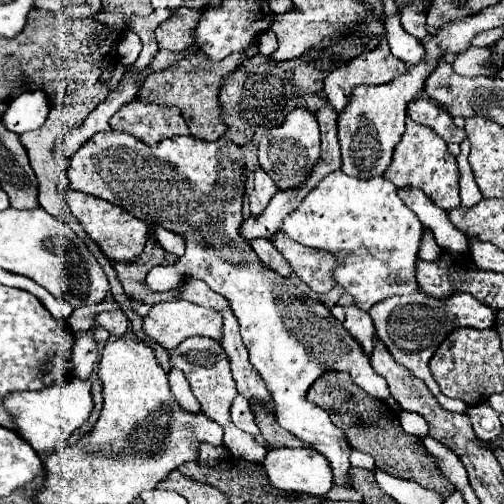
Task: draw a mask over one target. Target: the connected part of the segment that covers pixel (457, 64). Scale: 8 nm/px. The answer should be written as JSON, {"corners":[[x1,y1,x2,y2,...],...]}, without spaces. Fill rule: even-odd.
{"corners":[[470,47,466,53,460,53,454,59,452,67,462,77,476,77,476,75,494,77,498,73,498,65,492,63,492,49,480,47]]}

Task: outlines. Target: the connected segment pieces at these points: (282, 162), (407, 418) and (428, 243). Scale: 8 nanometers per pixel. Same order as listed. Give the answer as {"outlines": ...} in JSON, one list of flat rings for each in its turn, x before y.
{"outlines":[[[294,107,286,115,282,125,266,129,258,145,260,167,270,177,274,177,274,181,278,183,278,189,300,187,308,179,318,157,320,157,320,129,318,129,316,117,306,107]],[[402,411,398,415,400,419,400,425,402,429,408,433,408,435,414,435,414,437,420,437,424,439,428,435,428,425,424,421,424,417,420,417,418,413,410,413,410,411]],[[424,229,424,237,422,237,422,245,420,245,418,257,420,259,426,259,426,261,436,261,438,255,440,255,440,247,434,243,432,231,426,231]]]}

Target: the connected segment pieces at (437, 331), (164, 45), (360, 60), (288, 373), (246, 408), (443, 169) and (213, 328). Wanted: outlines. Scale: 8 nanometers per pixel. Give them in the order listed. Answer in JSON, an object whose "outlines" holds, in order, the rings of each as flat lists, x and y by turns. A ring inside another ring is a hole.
{"outlines":[[[420,291,406,295,406,297,390,297,388,301,380,301,368,313,374,321,378,339,384,341,384,345,390,351,390,355,394,357,394,361,400,363,402,367,406,367,414,377,422,379,428,385,430,393,438,399,438,403,444,409,454,411,454,413,464,413,466,405,460,399,450,399,440,393,438,383,434,381,434,377,428,369,428,361,434,355,434,351,438,349,438,345,446,339,446,335,450,335,454,329,458,329,458,327,492,327,496,321,496,313,490,307,476,301,476,297,472,297,470,293,454,293,448,299,436,301,434,297,426,297]],[[188,7,176,9,172,17,156,29,158,47,174,53,188,49,192,45,194,27,196,27,196,21,200,19,200,13,204,13,204,9,198,9,198,11]],[[382,41,376,49,366,51,346,65,334,69,324,81,324,95,336,111,342,111,350,101,350,93,356,85,388,83,404,71,406,65,396,59,388,45]],[[102,131,90,137,82,149,74,153,68,177,74,189,120,205,136,219,156,223,184,237,186,255,182,255,176,265,154,267,146,279,148,287,154,291,168,291,174,289,180,279,196,277,230,301,230,307,240,321,240,333,248,347,250,363,272,393,278,421,282,405,280,425,294,435,298,433,302,441,314,447,270,449,262,461,270,485,280,491,316,497,326,497,334,483,344,485,348,473,348,445,344,433,334,427,322,407,306,401,308,387,328,369,344,369,368,395,380,397,380,401,396,411,400,405,390,395,386,379,372,369,366,353,362,353,360,345,348,335,342,323,334,319,320,301,306,299,292,279,266,267,254,249,250,249,250,243,240,235,246,179,242,149,226,139,204,141,192,135,170,137,162,139,158,145,146,145,122,131]],[[238,393,236,399,232,401,230,411,232,411,232,421,234,421,240,429,244,429,244,431,250,433,250,435,258,435,258,433,260,433,258,425,254,423,254,413,252,413,250,403,246,401,246,397,240,397,240,393]],[[410,117,406,119,406,133,402,141,394,149,394,161,382,175,396,187,418,187,422,189,438,207,450,211,460,205,460,195,458,195,458,163,456,159,448,153,446,143,428,127,416,125]],[[184,299,162,301,162,303,152,305,150,313,142,317,142,329,144,329,146,337,160,343,168,353,172,353,188,337,202,335,202,337,210,337,210,339,220,341,222,339,222,317,214,309,200,307,200,305,184,301]]]}

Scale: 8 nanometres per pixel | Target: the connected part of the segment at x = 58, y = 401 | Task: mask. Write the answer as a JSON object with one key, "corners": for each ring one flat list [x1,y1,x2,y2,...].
{"corners":[[70,377,42,391,10,393,4,399,4,403,6,403,6,409,10,409,14,423,22,431,24,441,28,441,38,453,44,453,64,445,72,437,72,433,88,421,94,407,90,389,92,389,92,383,88,379]]}

